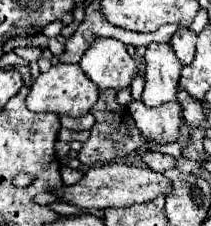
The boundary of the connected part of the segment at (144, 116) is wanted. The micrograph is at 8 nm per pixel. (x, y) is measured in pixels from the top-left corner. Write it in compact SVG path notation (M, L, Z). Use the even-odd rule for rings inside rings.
M132 102L128 112L132 114L136 128L154 144L170 144L180 136L182 116L178 102L164 104L164 108L148 108L142 102Z

